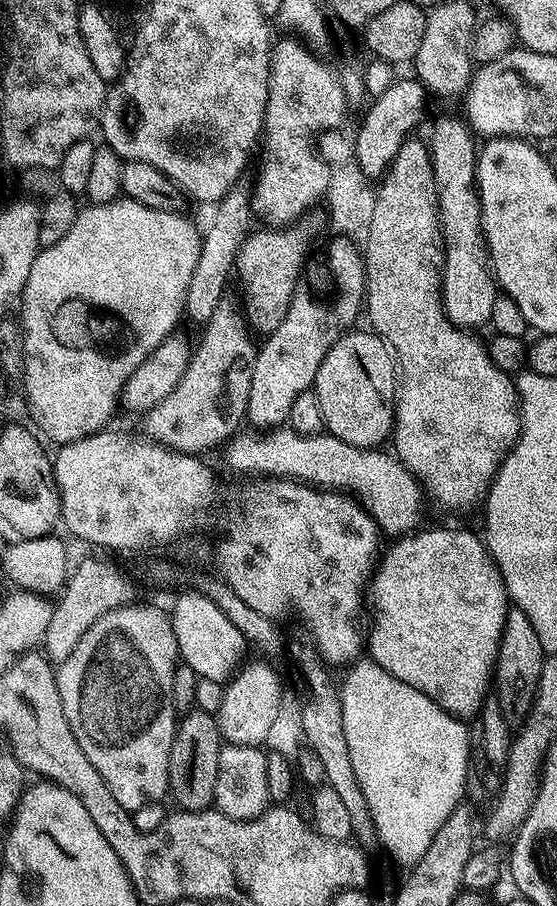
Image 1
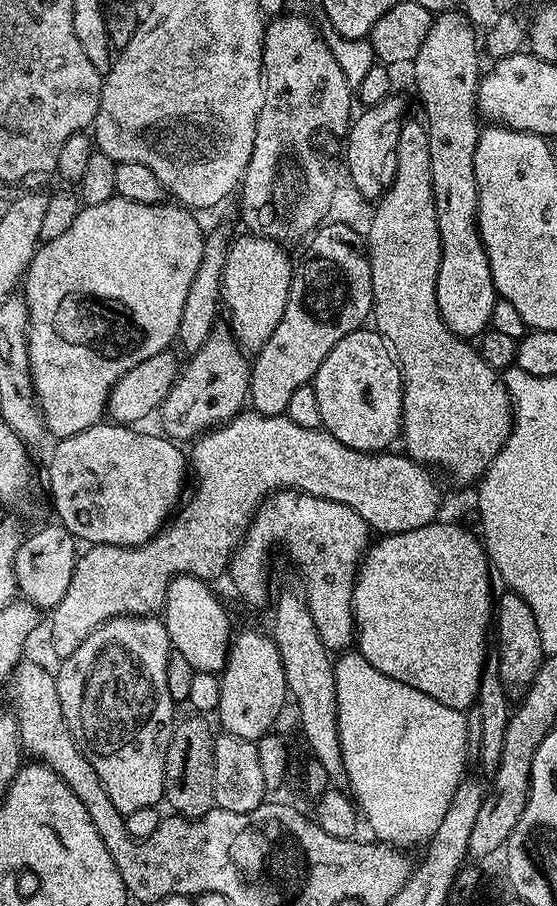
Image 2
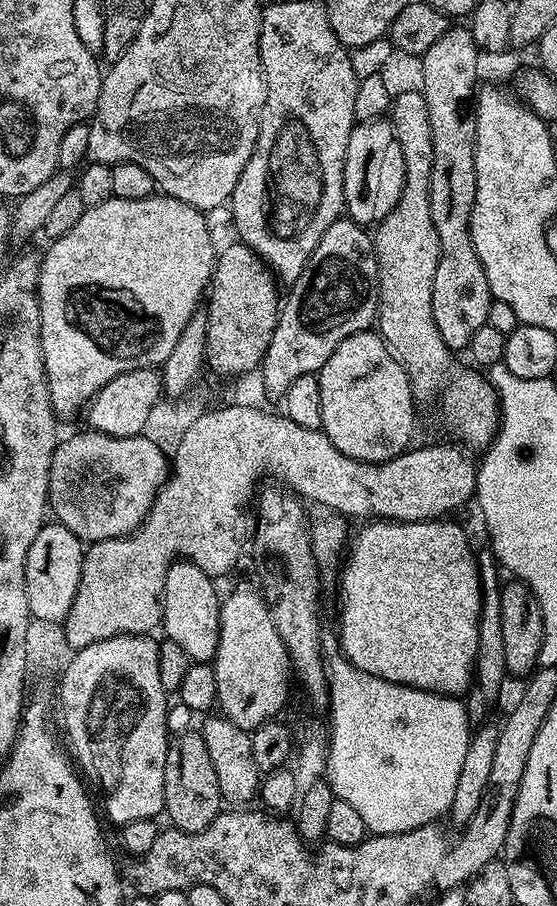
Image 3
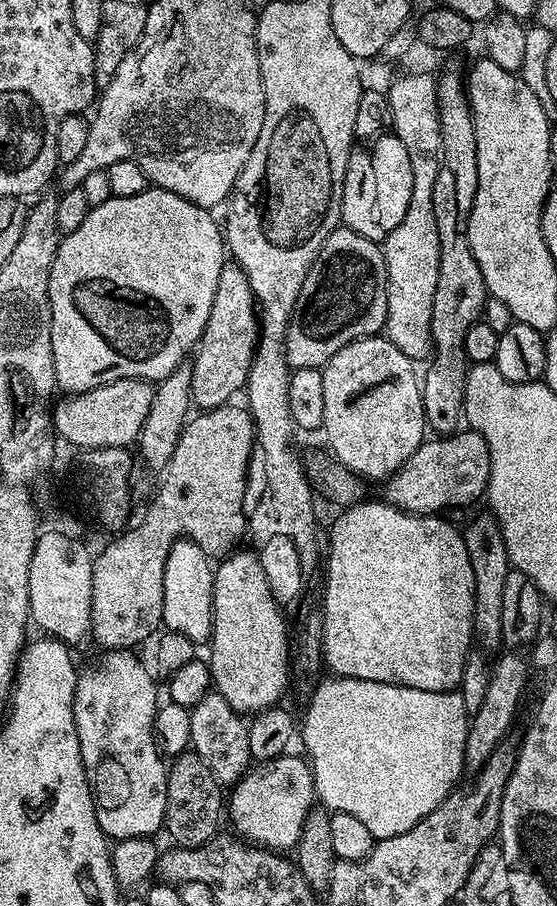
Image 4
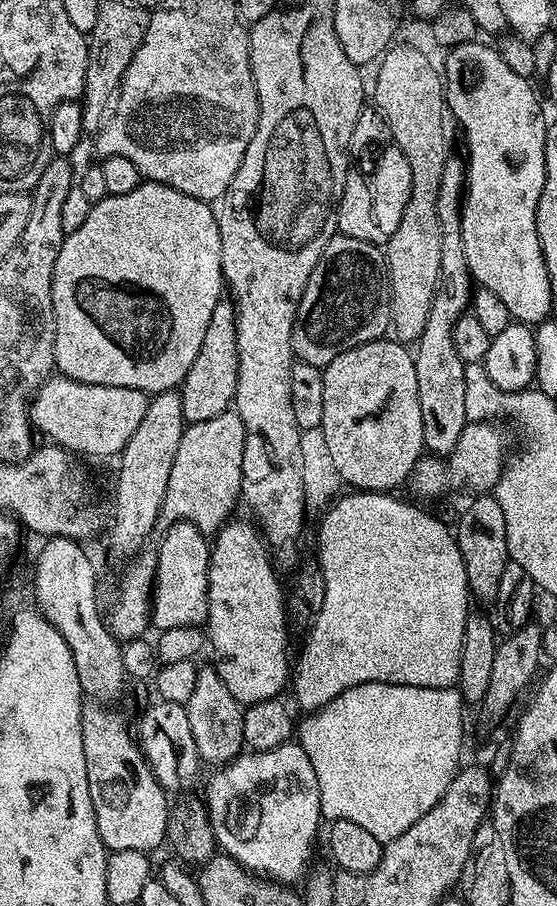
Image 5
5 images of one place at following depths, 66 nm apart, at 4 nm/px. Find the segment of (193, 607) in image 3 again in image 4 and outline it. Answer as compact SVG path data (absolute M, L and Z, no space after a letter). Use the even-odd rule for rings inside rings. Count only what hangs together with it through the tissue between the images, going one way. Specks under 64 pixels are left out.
M176 540L166 558L166 570L162 578L163 627L170 632L186 634L186 638L197 642L211 641L213 586L214 564L202 546L193 540Z

